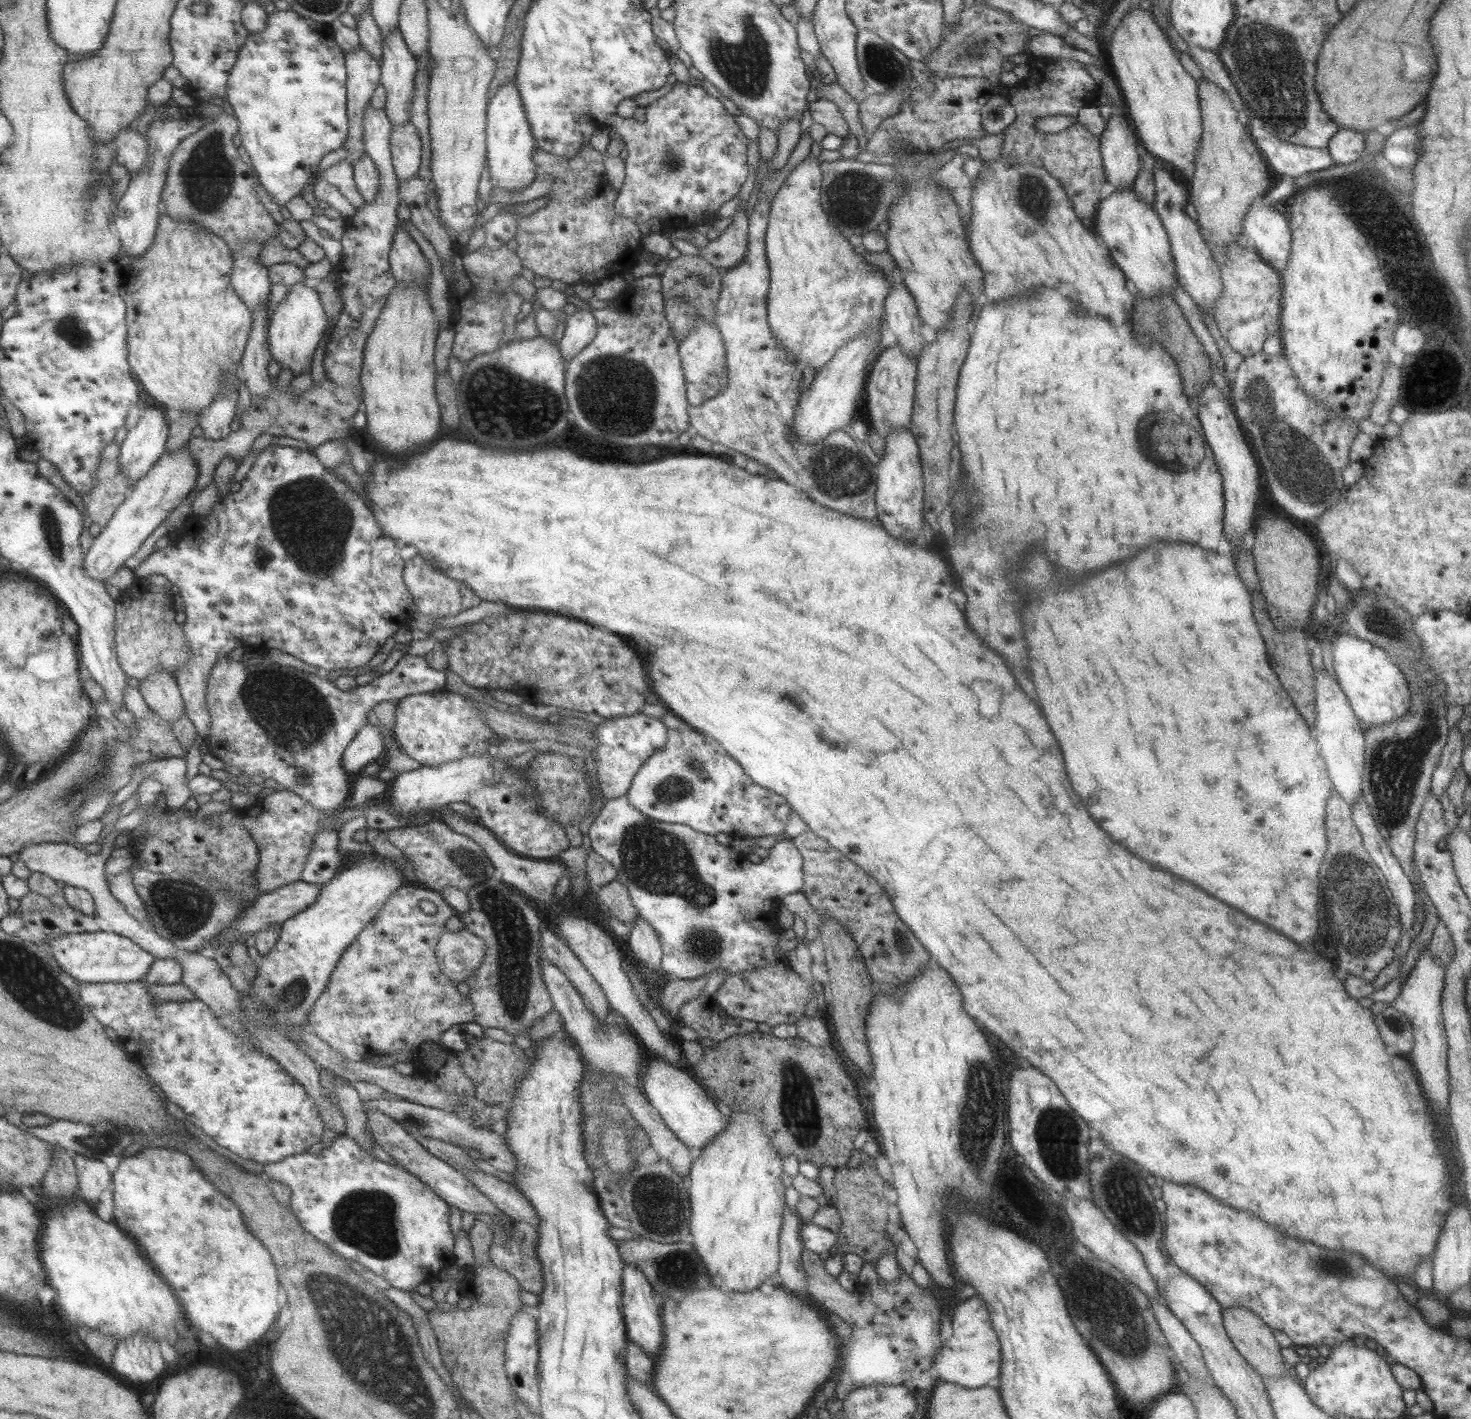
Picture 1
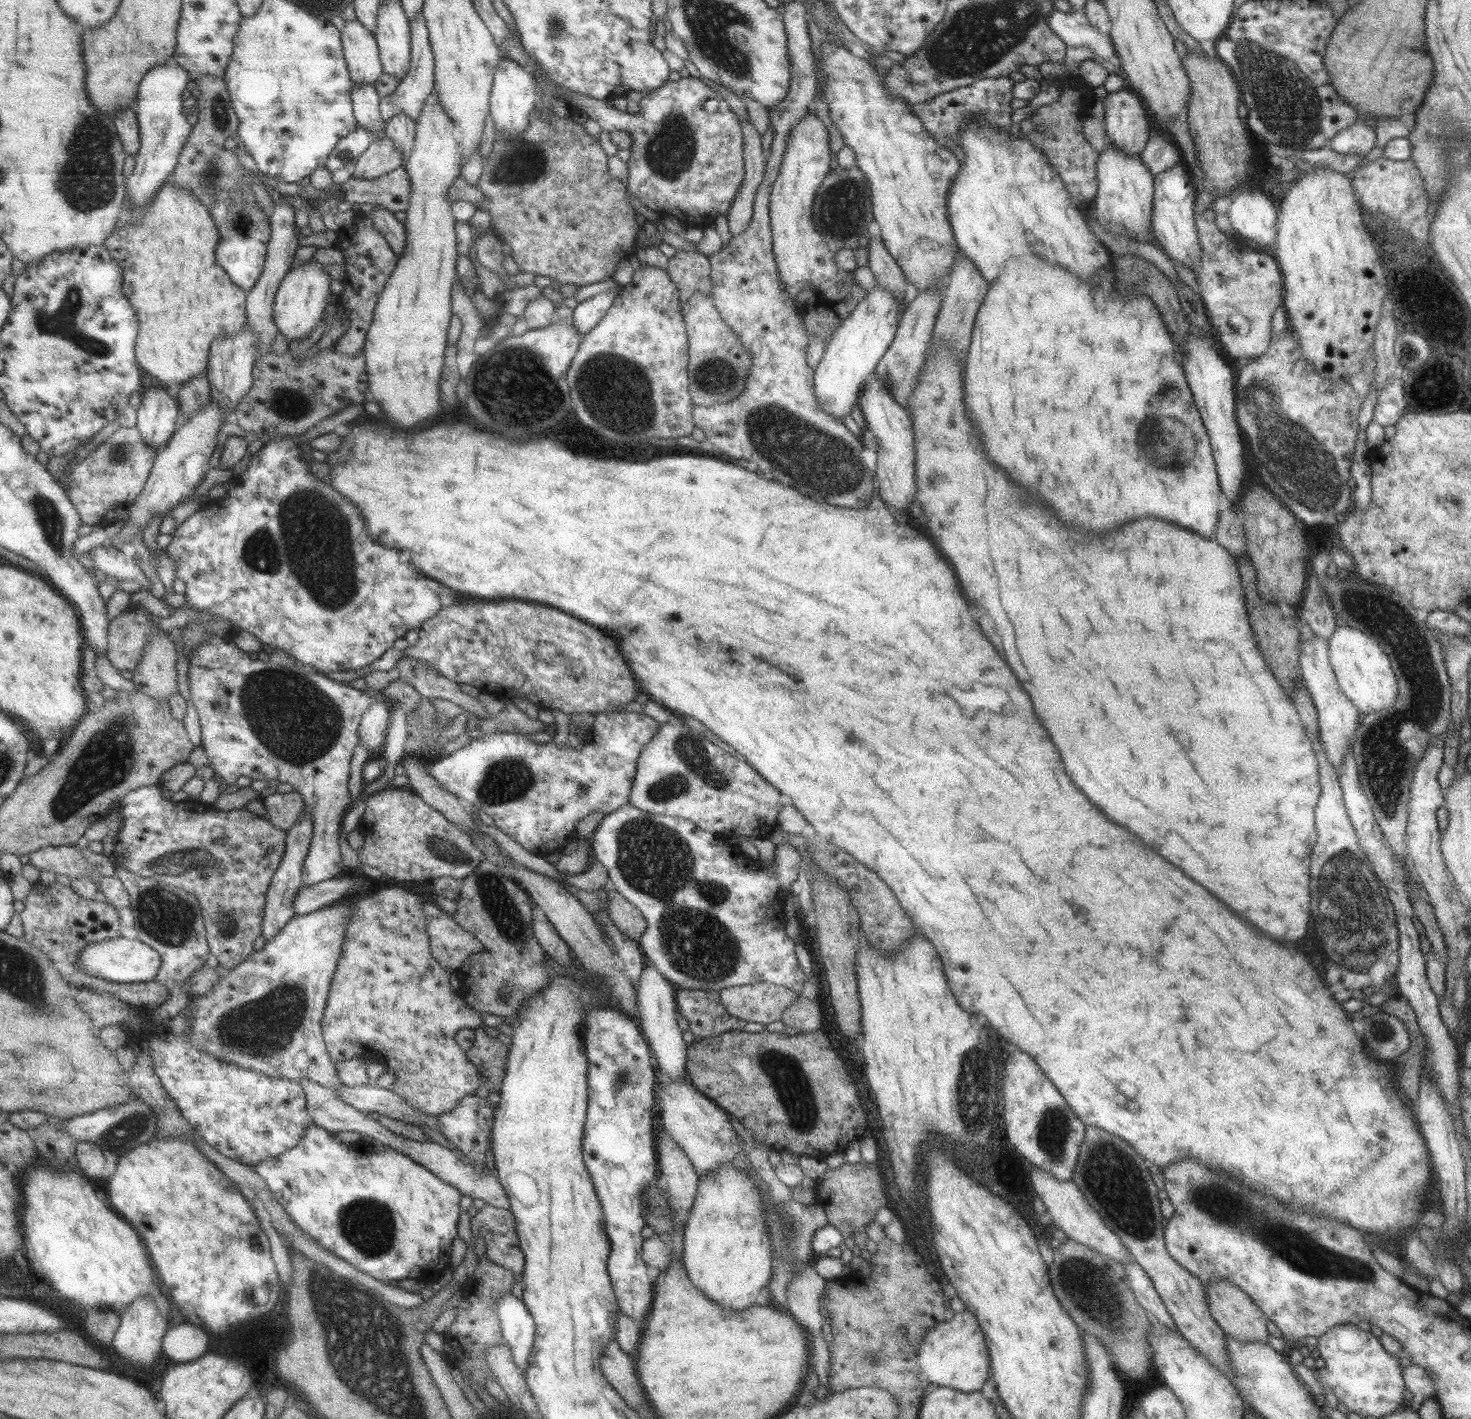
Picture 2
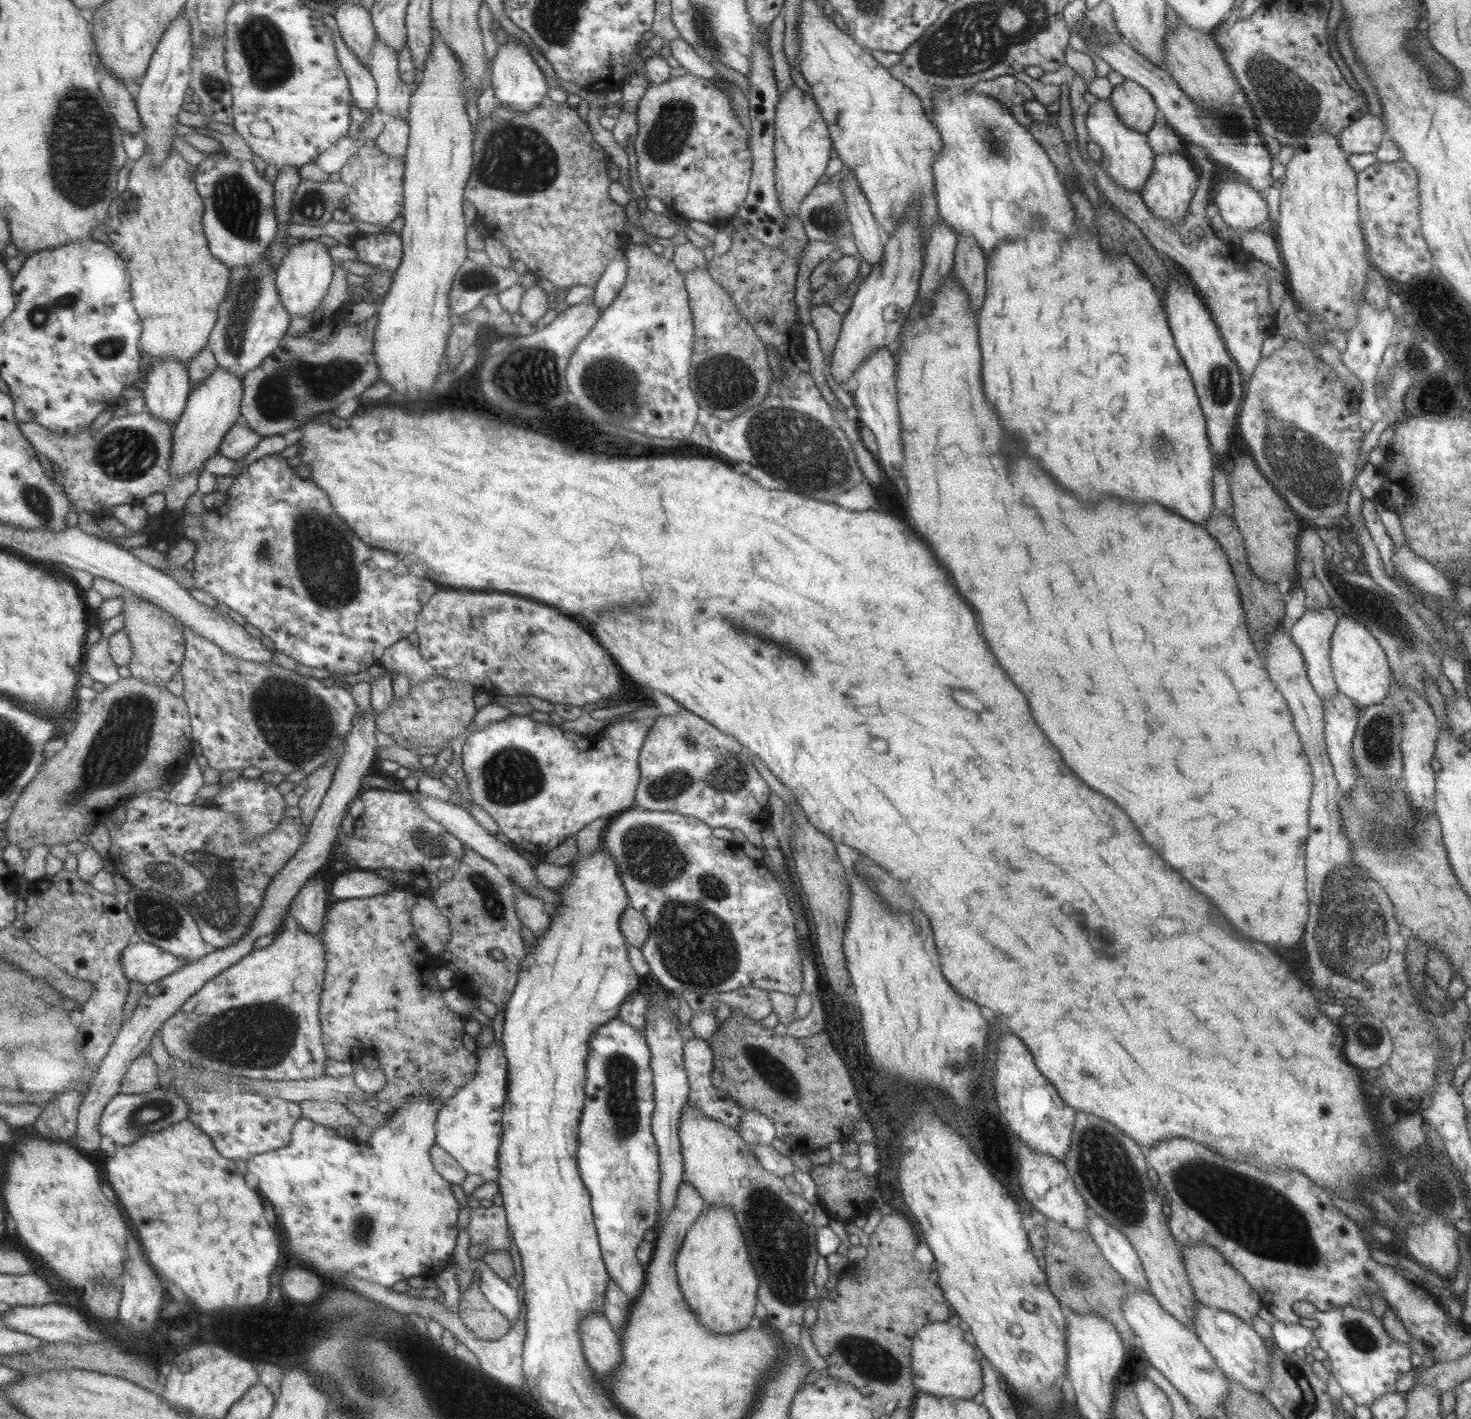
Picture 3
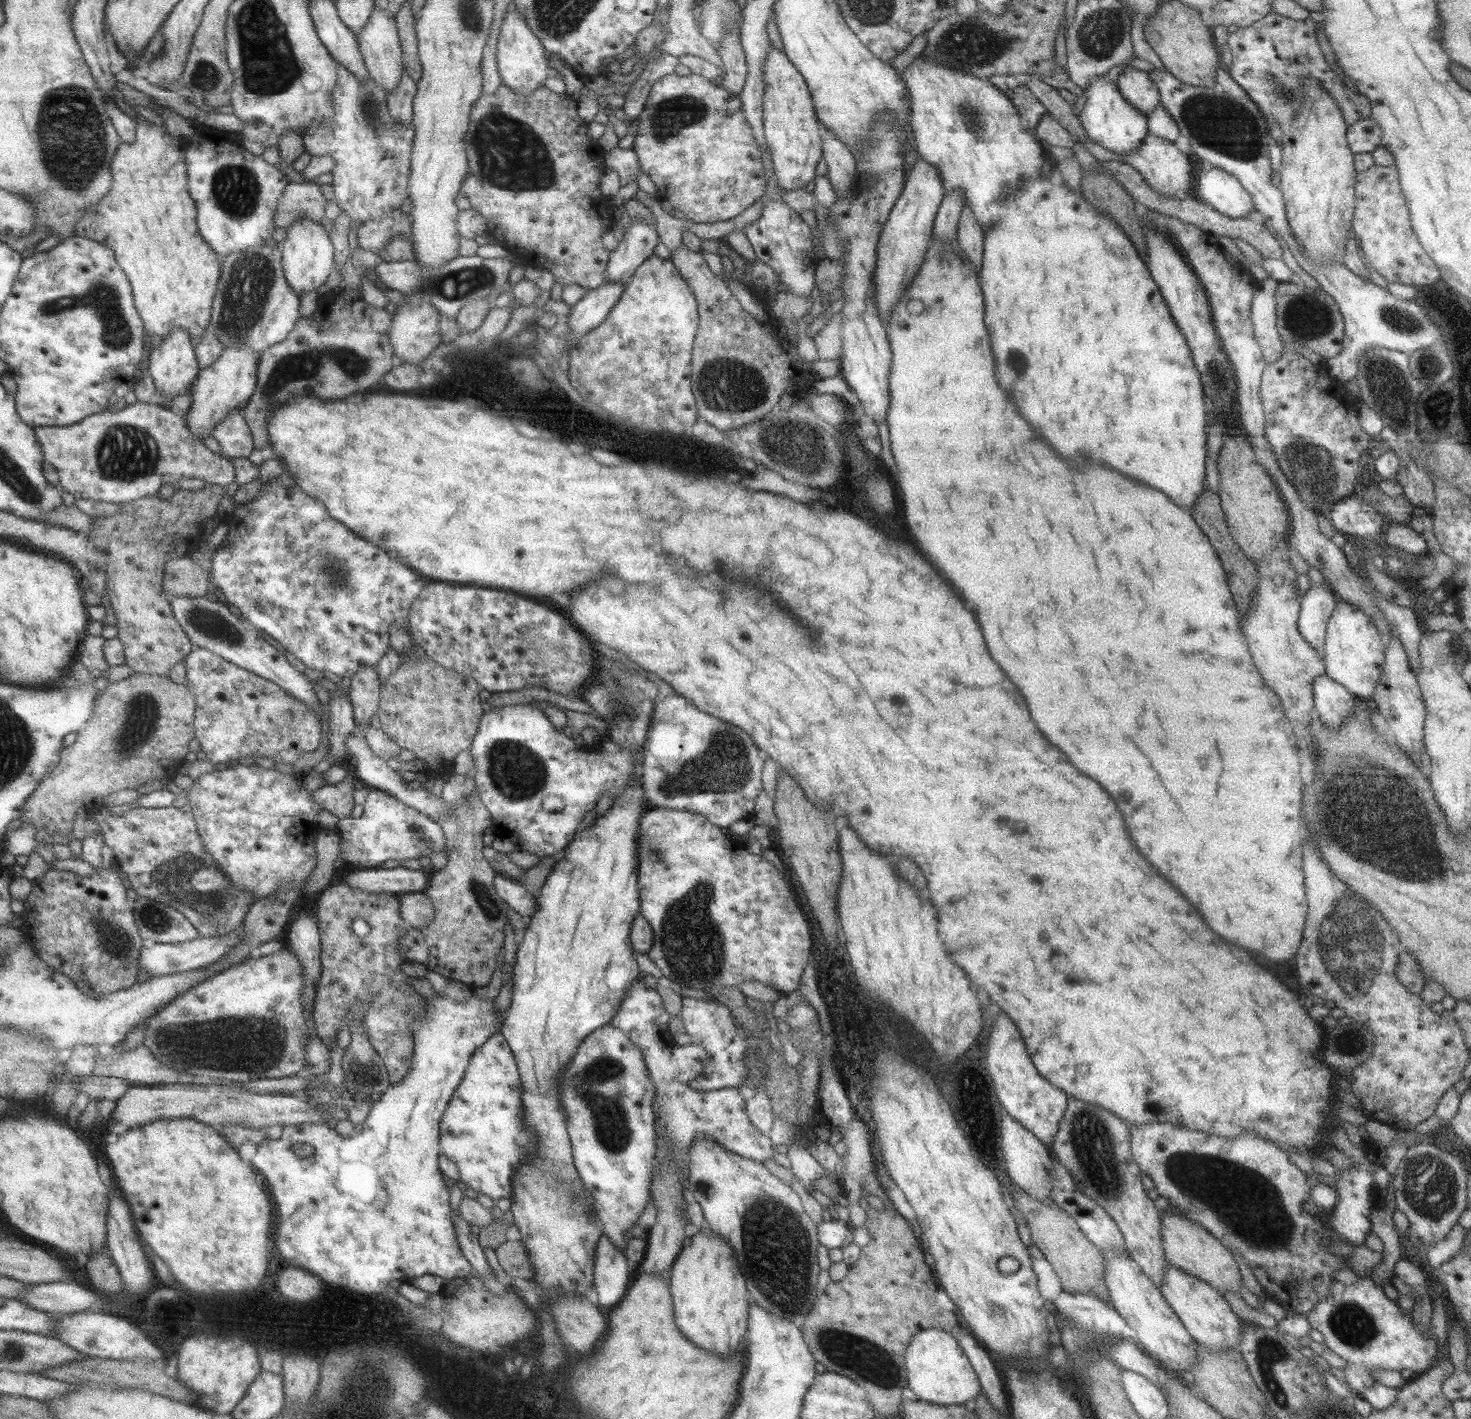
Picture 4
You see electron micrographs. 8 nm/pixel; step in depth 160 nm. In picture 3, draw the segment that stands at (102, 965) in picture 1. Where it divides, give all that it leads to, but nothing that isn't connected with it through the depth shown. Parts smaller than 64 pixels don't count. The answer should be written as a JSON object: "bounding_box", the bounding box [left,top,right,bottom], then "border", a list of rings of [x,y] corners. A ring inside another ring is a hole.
{"bounding_box":[120,939,188,986],"border":[[[140,939],[127,946],[120,960],[127,979],[146,986],[162,981],[188,963],[186,958],[171,954]]]}

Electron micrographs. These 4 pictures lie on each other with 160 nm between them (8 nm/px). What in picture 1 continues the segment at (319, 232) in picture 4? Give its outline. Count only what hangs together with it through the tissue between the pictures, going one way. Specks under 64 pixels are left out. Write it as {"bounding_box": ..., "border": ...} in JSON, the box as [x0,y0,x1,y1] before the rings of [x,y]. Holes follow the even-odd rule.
{"bounding_box":[267,279,328,376],"border":[[[309,279],[289,287],[290,290],[271,314],[267,344],[270,358],[275,360],[280,368],[288,368],[294,376],[298,376],[305,368],[309,368],[315,349],[328,328],[328,316],[324,313],[318,294],[315,292],[314,283]]]}

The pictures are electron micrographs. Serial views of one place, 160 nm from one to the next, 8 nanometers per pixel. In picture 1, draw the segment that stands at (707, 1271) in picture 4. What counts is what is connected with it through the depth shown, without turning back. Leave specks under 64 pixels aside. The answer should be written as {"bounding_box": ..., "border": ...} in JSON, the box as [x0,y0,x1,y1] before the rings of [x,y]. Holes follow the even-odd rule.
{"bounding_box":[687,1110,784,1292],"border":[[[731,1110],[726,1125],[714,1134],[691,1161],[687,1190],[691,1216],[689,1230],[692,1245],[711,1276],[713,1286],[723,1290],[747,1292],[757,1289],[765,1278],[778,1269],[778,1238],[784,1213],[784,1192],[781,1183],[781,1157],[758,1116]]]}

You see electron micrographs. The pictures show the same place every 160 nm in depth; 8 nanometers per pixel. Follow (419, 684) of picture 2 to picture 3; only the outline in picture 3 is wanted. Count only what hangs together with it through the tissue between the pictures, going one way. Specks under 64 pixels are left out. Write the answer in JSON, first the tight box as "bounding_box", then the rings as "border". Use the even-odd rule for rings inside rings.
{"bounding_box":[378,638,437,684],"border":[[[406,638],[386,648],[378,663],[393,675],[404,674],[410,684],[423,682],[437,675],[434,668],[419,654],[418,647],[411,645]]]}

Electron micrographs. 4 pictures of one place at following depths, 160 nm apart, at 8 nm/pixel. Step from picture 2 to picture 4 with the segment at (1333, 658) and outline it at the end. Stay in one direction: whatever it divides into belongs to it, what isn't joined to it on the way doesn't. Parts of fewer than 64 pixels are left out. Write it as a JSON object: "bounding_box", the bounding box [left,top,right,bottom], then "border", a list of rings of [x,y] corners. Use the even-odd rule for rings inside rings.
{"bounding_box":[1324,599,1386,703],"border":[[[1337,599],[1325,629],[1324,673],[1346,688],[1359,703],[1371,698],[1374,693],[1382,673],[1386,647],[1384,635],[1378,632],[1364,612]]]}

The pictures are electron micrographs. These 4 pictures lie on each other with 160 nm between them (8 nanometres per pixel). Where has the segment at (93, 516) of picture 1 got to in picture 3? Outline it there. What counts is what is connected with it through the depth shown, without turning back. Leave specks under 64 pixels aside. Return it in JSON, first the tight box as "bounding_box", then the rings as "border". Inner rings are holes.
{"bounding_box":[20,406,206,516],"border":[[[146,406],[139,413],[131,413],[111,419],[104,427],[99,428],[94,433],[90,431],[90,428],[87,428],[87,430],[81,431],[79,435],[75,436],[61,437],[51,433],[39,423],[20,424],[23,435],[31,441],[38,453],[59,466],[59,471],[63,474],[62,486],[71,503],[74,504],[75,512],[85,511],[94,516],[99,516],[105,509],[123,504],[138,505],[149,496],[159,492],[166,494],[168,508],[171,511],[181,512],[187,498],[198,494],[198,480],[200,474],[206,469],[206,467],[203,467],[200,472],[192,472],[184,478],[172,476],[171,458],[173,458],[173,438],[177,425],[157,420]]]}

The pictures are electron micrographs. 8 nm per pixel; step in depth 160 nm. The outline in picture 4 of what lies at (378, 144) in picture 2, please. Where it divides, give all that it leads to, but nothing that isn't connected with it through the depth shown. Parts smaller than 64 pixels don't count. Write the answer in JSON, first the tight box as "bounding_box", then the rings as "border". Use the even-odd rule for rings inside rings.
{"bounding_box":[386,70,416,126],"border":[[[402,70],[397,88],[386,95],[386,107],[393,122],[407,126],[412,122],[412,98],[416,83]]]}

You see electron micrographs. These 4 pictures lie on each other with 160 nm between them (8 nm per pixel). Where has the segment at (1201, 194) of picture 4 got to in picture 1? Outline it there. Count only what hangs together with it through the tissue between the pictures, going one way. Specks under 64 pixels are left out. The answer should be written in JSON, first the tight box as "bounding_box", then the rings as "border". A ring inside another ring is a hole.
{"bounding_box":[1242,202,1291,274],"border":[[[1254,202],[1243,219],[1242,234],[1250,242],[1250,248],[1280,274],[1284,271],[1291,250],[1291,227],[1279,216],[1277,206]]]}

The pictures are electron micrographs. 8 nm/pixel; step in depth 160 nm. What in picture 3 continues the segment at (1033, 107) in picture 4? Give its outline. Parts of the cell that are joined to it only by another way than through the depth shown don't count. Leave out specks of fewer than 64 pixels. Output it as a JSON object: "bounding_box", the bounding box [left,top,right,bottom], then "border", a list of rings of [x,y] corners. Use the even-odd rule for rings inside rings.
{"bounding_box":[963,75,1033,127],"border":[[[1013,75],[999,76],[992,80],[981,80],[963,93],[982,94],[998,100],[1010,110],[1010,115],[1015,122],[1027,127],[1031,123],[1030,114],[1023,109],[1023,101],[1031,100],[1033,88],[1028,88],[1015,79]]]}

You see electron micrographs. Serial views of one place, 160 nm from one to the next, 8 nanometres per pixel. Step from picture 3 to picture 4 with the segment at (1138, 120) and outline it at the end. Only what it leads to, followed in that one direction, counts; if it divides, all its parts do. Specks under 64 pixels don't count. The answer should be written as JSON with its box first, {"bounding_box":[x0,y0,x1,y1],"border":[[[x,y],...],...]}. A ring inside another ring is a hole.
{"bounding_box":[1115,69,1160,114],"border":[[[1127,69],[1119,74],[1115,85],[1124,100],[1141,114],[1149,114],[1160,104],[1159,91],[1144,71]]]}

